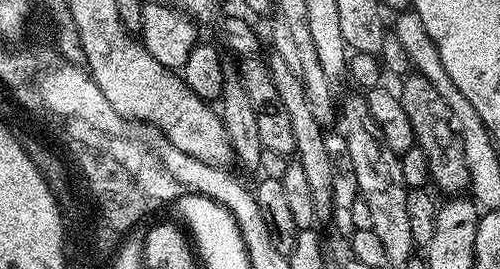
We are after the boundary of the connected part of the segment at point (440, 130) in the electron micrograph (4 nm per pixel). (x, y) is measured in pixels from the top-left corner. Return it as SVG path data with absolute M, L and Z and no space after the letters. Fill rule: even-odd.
M411 71L402 78L403 89L398 90L401 107L405 107L405 115L409 115L409 123L413 127L415 144L429 159L429 177L443 195L463 195L468 192L471 176L469 167L463 158L463 135L459 131L449 103L437 95L437 87L429 79L425 79L418 71Z

